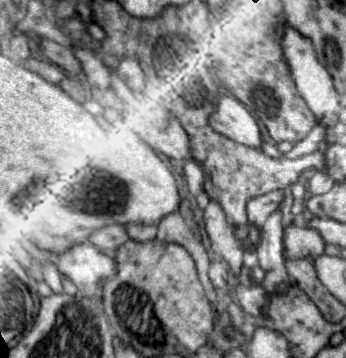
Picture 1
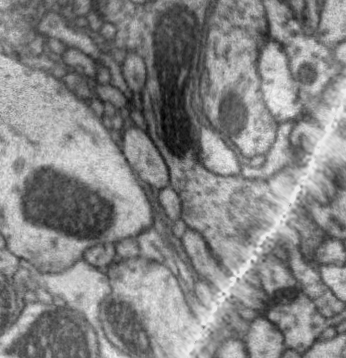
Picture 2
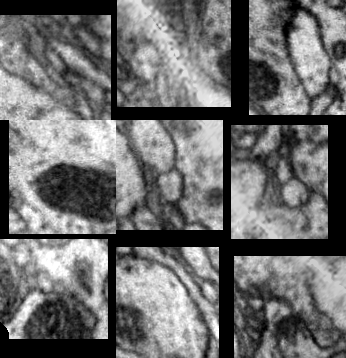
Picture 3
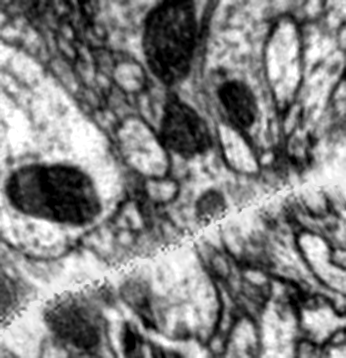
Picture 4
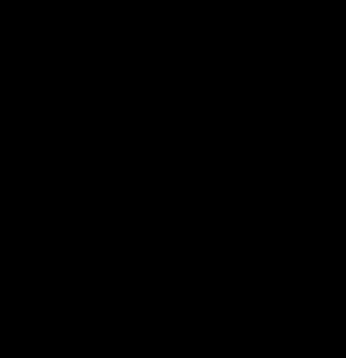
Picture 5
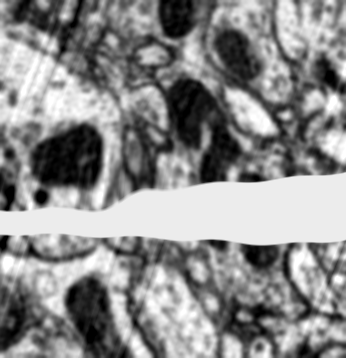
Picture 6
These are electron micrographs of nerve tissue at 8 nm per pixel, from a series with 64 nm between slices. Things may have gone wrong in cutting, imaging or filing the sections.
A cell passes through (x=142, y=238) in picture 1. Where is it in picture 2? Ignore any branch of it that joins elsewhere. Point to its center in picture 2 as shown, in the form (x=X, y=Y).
(x=128, y=249)

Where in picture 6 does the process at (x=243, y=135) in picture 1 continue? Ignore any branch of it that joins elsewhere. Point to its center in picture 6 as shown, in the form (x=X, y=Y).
(x=249, y=114)

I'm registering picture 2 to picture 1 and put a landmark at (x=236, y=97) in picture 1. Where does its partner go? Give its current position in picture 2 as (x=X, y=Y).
(x=210, y=124)

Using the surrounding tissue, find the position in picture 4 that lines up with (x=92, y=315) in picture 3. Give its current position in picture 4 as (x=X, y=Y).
(x=109, y=318)

